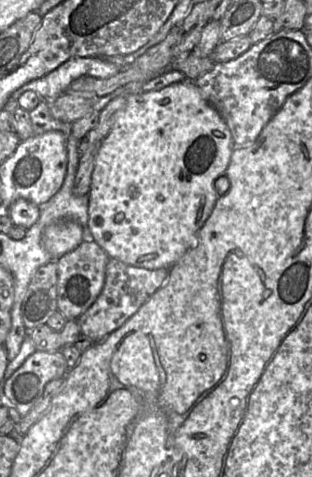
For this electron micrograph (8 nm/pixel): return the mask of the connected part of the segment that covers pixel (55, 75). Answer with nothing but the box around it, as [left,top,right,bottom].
[11,57,119,100]

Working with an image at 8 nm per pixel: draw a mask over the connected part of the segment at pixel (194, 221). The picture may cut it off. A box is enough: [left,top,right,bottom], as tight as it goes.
[88,79,235,270]

